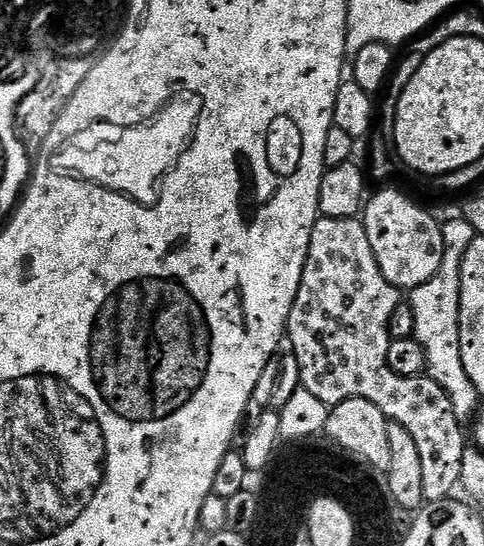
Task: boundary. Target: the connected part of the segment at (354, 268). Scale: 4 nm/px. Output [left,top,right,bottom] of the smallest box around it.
[288,217,468,503]

